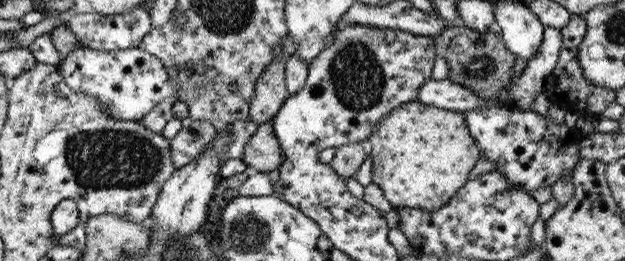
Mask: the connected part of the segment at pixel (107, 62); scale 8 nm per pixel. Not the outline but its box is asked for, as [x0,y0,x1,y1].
[58,47,179,120]

